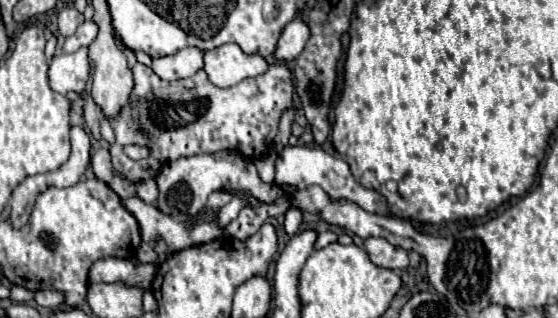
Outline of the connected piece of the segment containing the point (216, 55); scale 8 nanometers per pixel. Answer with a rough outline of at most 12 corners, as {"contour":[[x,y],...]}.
{"contour":[[238,44],[204,54],[204,70],[218,88],[264,74],[268,62]]}

